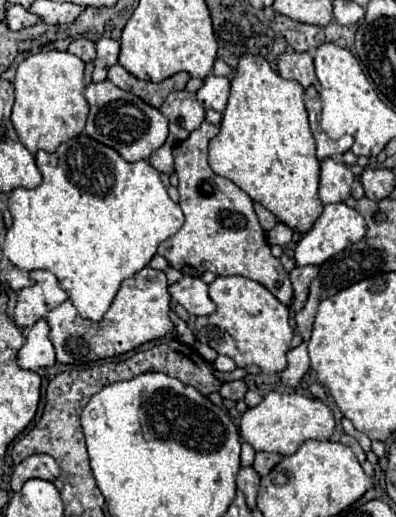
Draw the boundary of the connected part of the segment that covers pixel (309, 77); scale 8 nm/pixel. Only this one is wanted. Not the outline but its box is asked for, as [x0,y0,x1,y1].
[277,52,317,88]

